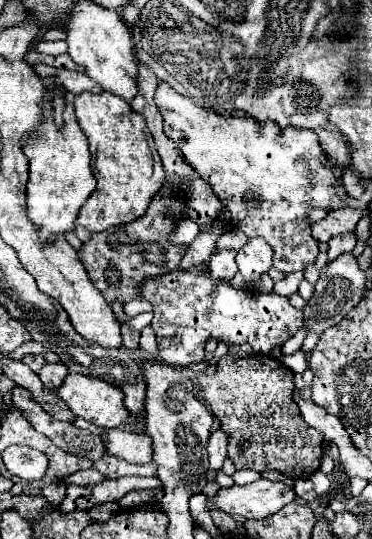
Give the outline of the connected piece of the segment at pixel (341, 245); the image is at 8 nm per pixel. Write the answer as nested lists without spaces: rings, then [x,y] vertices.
[[[346,232],[346,234],[340,234],[340,236],[334,236],[330,242],[328,242],[328,258],[336,258],[344,252],[352,252],[354,246],[356,246],[356,234],[354,232]]]

